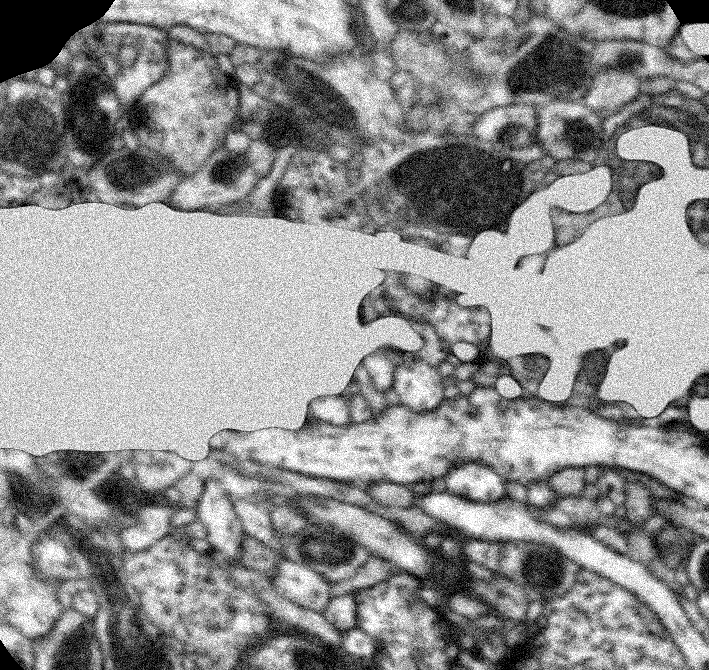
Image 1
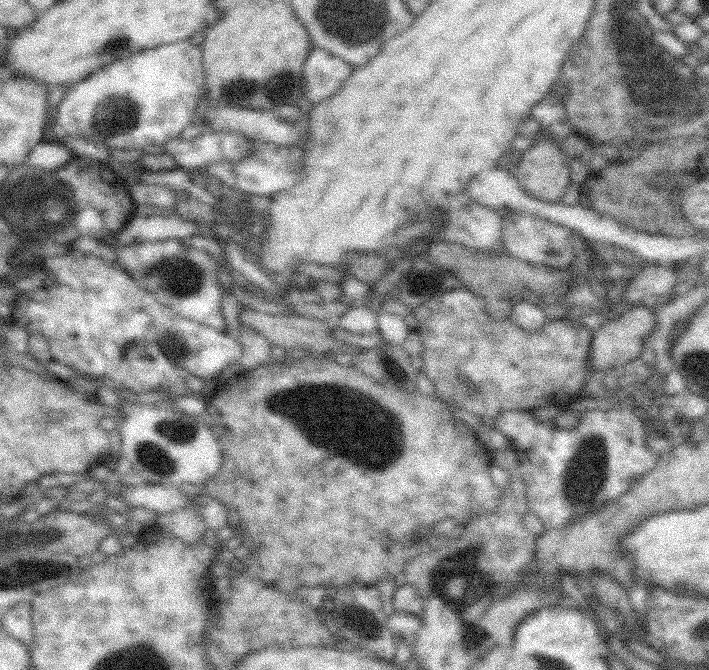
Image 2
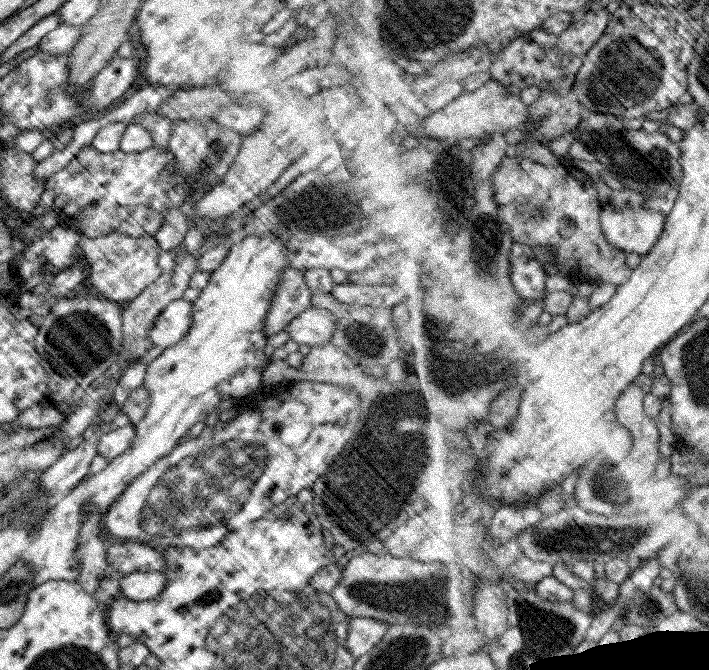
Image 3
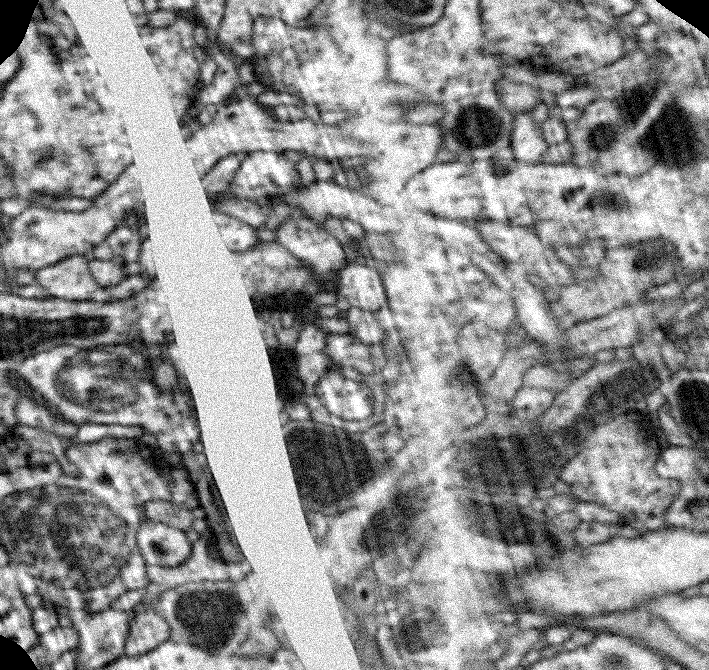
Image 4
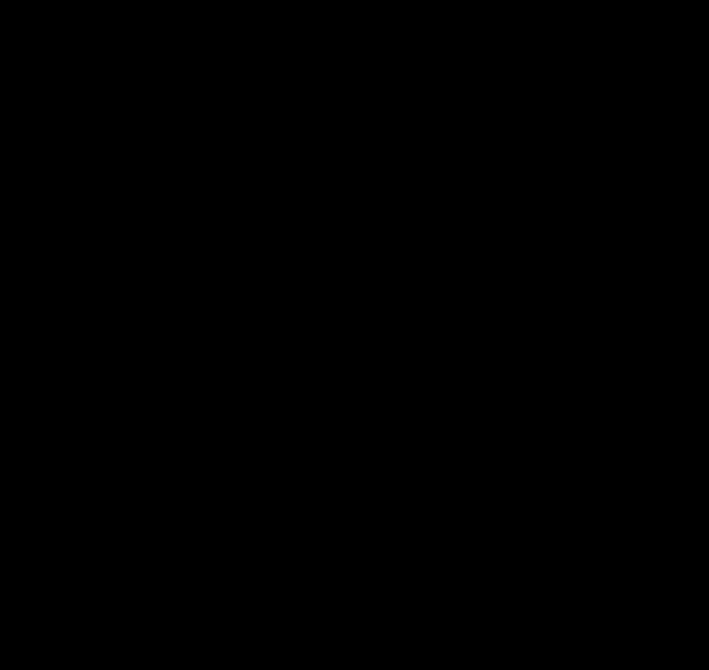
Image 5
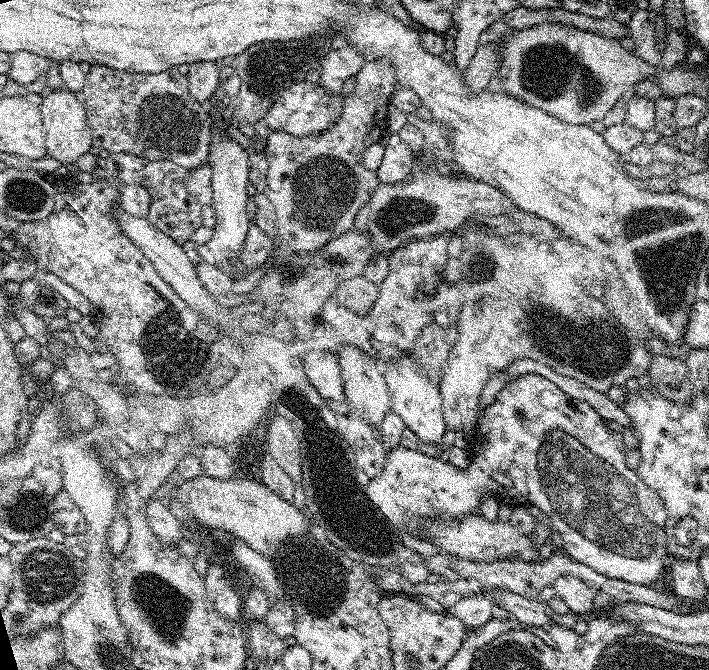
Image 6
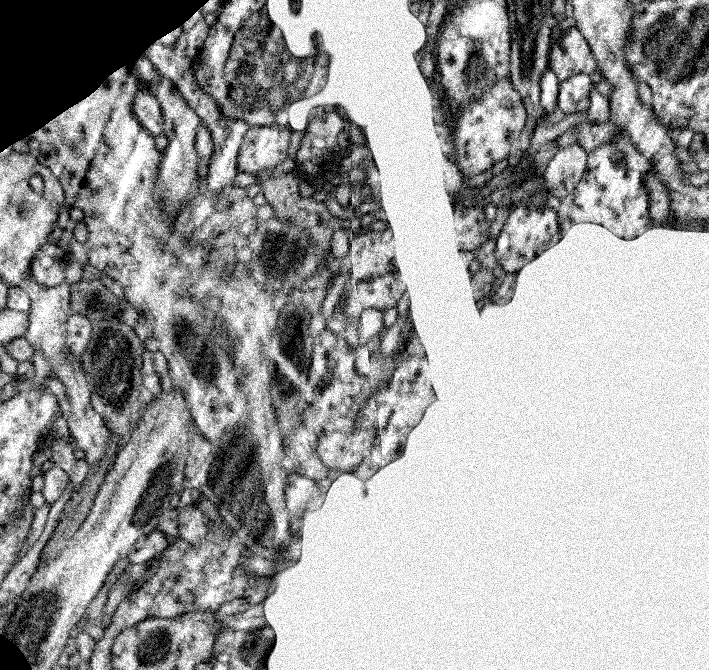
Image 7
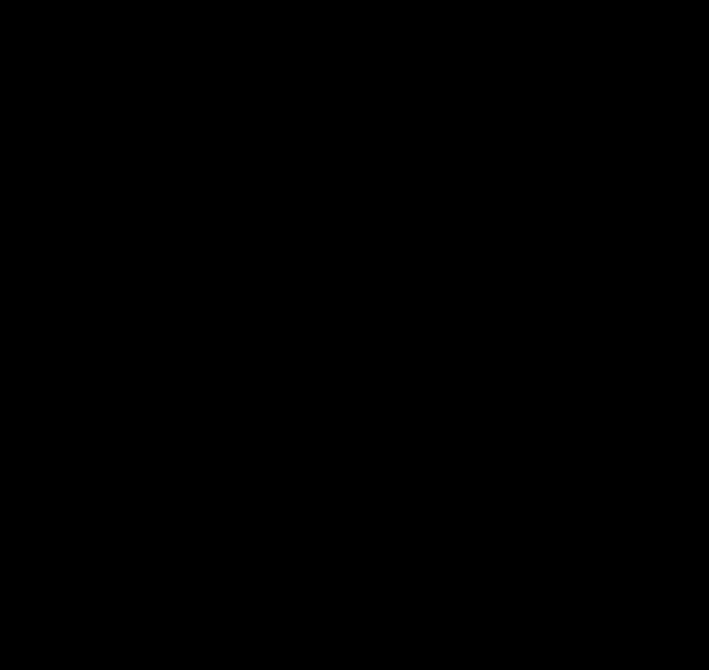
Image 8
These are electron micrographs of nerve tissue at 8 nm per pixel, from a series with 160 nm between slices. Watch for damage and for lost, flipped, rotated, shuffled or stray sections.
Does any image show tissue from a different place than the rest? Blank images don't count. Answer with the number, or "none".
2

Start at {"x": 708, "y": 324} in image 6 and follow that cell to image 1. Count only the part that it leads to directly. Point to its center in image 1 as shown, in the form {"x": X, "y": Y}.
{"x": 612, "y": 90}

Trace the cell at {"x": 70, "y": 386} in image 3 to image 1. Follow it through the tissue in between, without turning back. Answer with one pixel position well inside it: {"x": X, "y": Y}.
{"x": 543, "y": 574}

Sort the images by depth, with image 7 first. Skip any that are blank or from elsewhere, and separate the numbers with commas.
7, 4, 1, 3, 6

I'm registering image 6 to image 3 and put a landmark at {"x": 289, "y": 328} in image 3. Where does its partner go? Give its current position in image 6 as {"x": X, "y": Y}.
{"x": 431, "y": 451}

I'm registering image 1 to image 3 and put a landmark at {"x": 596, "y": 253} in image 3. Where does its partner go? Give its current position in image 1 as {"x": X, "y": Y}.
{"x": 192, "y": 64}

